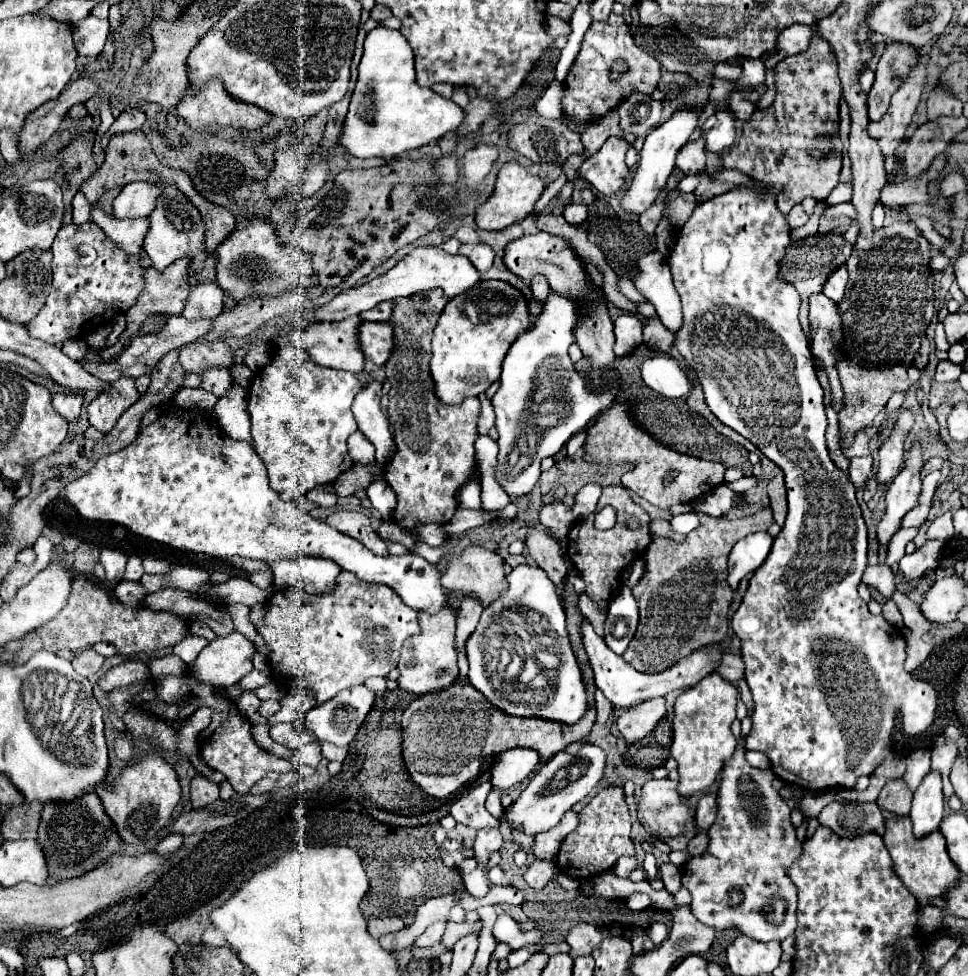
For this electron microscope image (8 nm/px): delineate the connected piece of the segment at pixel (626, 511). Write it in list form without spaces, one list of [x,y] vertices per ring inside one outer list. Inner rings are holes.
[[[621,485],[603,487],[603,493],[601,493],[597,509],[601,509],[605,505],[611,505],[617,511],[617,523],[615,523],[615,527],[609,529],[609,531],[597,531],[595,525],[593,525],[595,515],[589,515],[589,517],[583,517],[583,519],[575,521],[573,529],[569,531],[569,553],[567,553],[567,557],[575,563],[577,571],[581,573],[581,579],[587,585],[587,595],[591,597],[591,601],[601,611],[607,611],[609,599],[613,597],[613,593],[617,589],[623,587],[623,581],[621,581],[623,571],[635,559],[639,559],[645,553],[645,547],[651,543],[651,533],[649,533],[649,521],[651,521],[651,517],[635,501],[631,501],[629,493]],[[629,517],[637,517],[641,521],[641,525],[637,529],[627,527],[627,519]]]

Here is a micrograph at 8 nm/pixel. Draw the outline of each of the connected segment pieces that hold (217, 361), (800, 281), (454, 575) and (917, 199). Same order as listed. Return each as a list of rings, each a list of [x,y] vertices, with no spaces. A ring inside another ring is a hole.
[[[223,341],[187,343],[179,349],[179,363],[189,373],[197,373],[205,367],[231,367],[233,349]]]
[[[819,233],[815,237],[809,237],[805,241],[793,241],[793,245],[789,247],[789,259],[785,259],[785,271],[781,273],[783,279],[789,279],[791,283],[795,283],[803,303],[801,303],[801,313],[799,313],[799,319],[801,319],[801,325],[803,325],[803,331],[807,333],[809,337],[809,345],[811,345],[811,329],[809,329],[809,319],[807,319],[807,313],[809,313],[809,301],[807,297],[811,293],[819,293],[825,279],[829,277],[829,271],[833,271],[833,267],[839,267],[843,265],[849,255],[851,255],[851,247],[849,243],[845,243],[843,235],[833,235],[833,233]]]
[[[469,545],[461,553],[451,553],[443,559],[443,575],[441,585],[449,591],[459,591],[463,595],[473,593],[479,597],[483,607],[487,607],[503,589],[505,589],[505,571],[503,571],[503,557],[495,551],[489,551],[479,545]]]
[[[941,153],[929,167],[929,173],[925,173],[921,179],[915,179],[909,183],[887,183],[885,191],[881,191],[881,201],[889,207],[911,205],[911,203],[929,203],[931,199],[927,195],[927,183],[939,175],[939,171],[943,169],[946,162],[947,154]]]

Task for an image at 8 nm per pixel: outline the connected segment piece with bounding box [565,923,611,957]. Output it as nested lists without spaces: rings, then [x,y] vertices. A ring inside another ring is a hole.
[[[577,923],[567,933],[567,939],[565,941],[571,945],[571,955],[577,957],[577,955],[591,953],[607,935],[611,935],[611,931],[599,931],[595,925]]]

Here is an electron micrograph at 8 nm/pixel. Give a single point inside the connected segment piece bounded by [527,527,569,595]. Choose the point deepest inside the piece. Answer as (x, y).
(545, 550)

